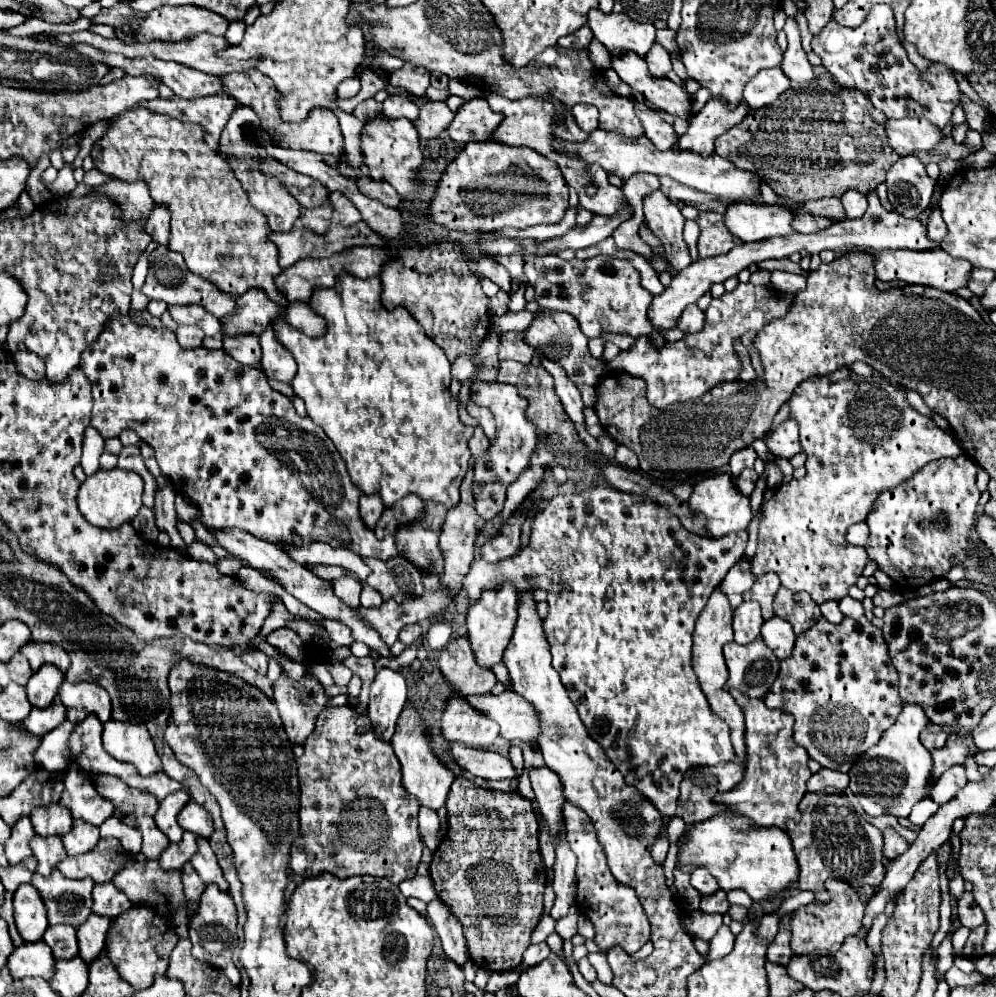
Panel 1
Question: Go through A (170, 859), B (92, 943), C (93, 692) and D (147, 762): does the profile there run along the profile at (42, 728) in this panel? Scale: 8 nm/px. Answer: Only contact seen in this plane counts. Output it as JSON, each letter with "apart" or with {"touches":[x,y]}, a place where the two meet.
{"A":"apart","B":"apart","C":{"touches":[64,705]},"D":"apart"}

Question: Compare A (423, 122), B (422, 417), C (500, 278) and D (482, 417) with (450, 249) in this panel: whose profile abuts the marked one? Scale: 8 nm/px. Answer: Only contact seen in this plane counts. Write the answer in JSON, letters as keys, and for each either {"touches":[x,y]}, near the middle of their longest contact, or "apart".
{"A":"apart","B":{"touches":[414,319]},"C":{"touches":[476,269]},"D":"apart"}

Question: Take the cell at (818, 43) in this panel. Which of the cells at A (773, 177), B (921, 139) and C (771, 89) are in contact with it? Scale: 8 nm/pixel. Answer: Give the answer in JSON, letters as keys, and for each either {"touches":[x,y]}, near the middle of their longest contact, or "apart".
{"A":{"touches":[861,90]},"B":{"touches":[918,116]},"C":"apart"}

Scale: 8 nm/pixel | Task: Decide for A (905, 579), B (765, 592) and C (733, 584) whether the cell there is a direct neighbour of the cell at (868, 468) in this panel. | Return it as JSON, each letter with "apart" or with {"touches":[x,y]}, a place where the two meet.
{"A":{"touches":[909,479]},"B":{"touches":[774,573]},"C":{"touches":[751,571]}}

